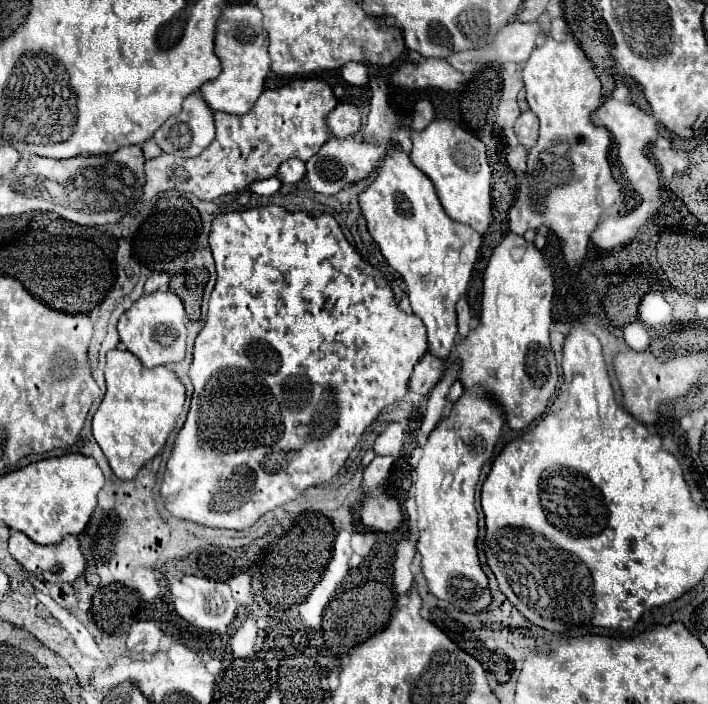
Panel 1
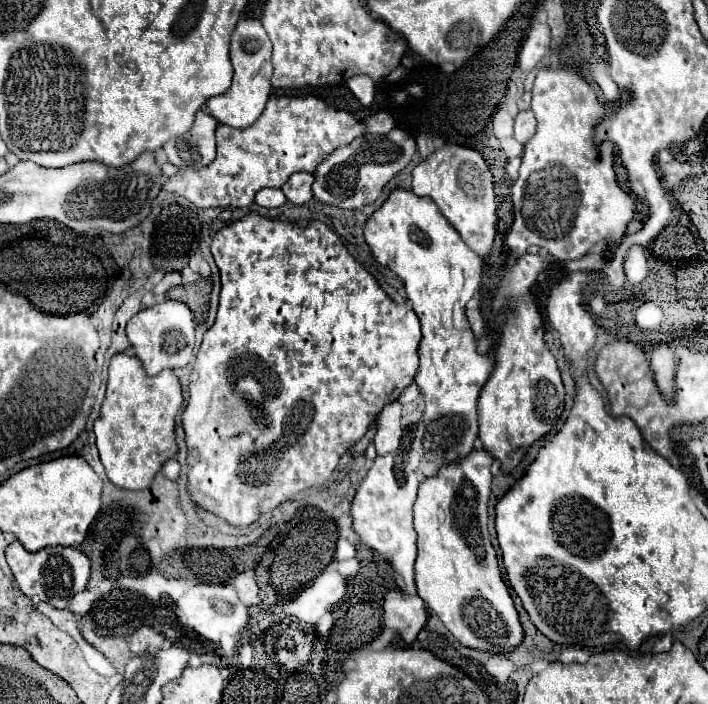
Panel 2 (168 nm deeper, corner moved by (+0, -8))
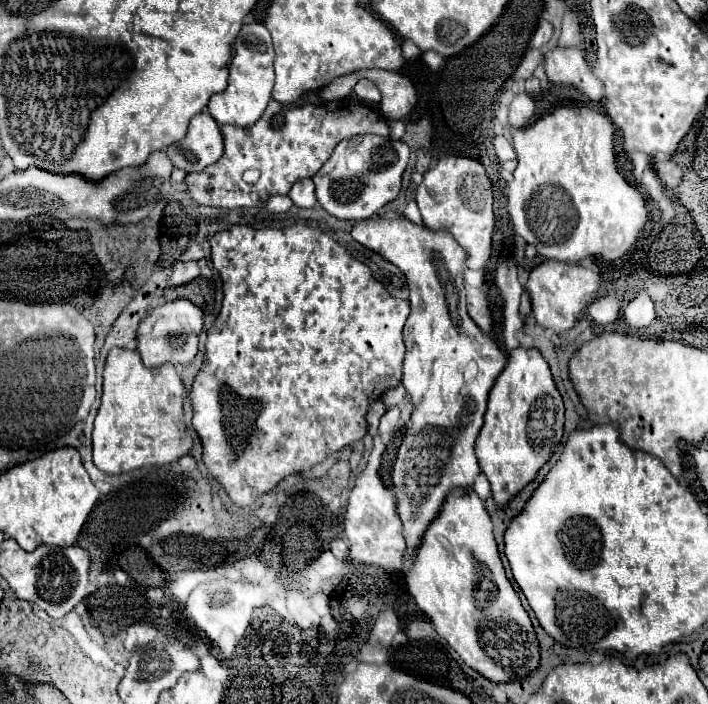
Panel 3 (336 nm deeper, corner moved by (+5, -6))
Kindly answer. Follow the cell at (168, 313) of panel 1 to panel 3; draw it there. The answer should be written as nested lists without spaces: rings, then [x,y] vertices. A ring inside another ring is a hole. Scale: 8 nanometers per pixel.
[[[187,299],[155,307],[153,311],[147,313],[145,319],[141,319],[137,329],[137,351],[141,355],[143,365],[159,367],[163,363],[173,363],[173,365],[191,363],[197,355],[197,345],[199,345],[197,337],[201,329],[203,329],[203,311]]]

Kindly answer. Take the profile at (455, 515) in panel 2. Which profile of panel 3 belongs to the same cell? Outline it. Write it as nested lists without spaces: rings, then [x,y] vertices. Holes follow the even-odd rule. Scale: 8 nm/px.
[[[473,487],[451,489],[451,493],[447,493],[441,511],[425,529],[419,549],[415,549],[413,569],[405,575],[405,581],[417,607],[429,615],[435,631],[461,655],[469,667],[477,669],[487,679],[495,683],[511,681],[519,675],[529,675],[539,665],[539,643],[531,619],[523,609],[513,585],[505,577],[497,543],[493,539],[491,517],[485,509],[485,501]]]

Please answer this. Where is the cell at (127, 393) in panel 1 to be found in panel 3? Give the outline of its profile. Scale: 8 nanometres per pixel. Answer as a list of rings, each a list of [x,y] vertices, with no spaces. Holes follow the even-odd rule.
[[[111,349],[105,361],[103,371],[103,395],[101,407],[95,417],[93,427],[93,461],[103,473],[119,475],[129,473],[141,467],[163,467],[175,463],[179,457],[189,453],[193,439],[183,425],[183,395],[185,387],[171,363],[165,363],[155,369],[147,369],[141,363],[137,351],[129,349]]]

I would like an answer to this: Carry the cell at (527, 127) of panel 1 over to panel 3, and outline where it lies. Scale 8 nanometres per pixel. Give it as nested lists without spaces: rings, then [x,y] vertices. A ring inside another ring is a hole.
[[[527,93],[517,95],[509,105],[509,125],[513,129],[527,127],[535,115],[535,101]]]

